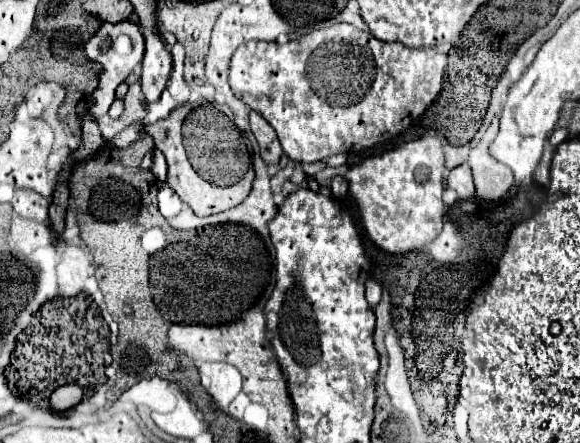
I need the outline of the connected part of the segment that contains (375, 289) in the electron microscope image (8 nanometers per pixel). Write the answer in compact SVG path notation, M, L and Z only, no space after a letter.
M367 279L365 281L365 297L371 303L371 307L375 307L379 303L379 299L381 299L381 285L377 281L373 281L373 279Z

